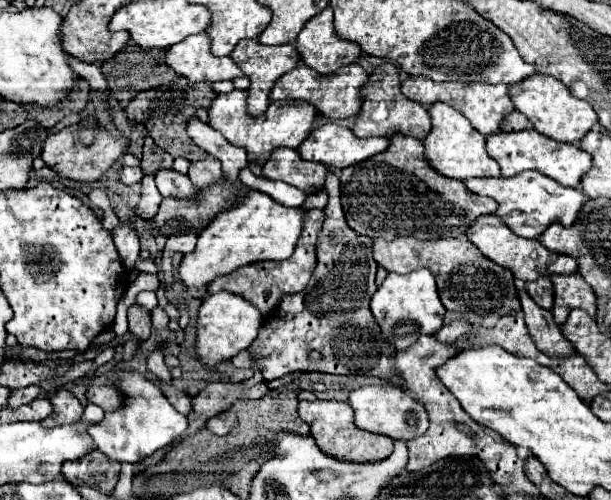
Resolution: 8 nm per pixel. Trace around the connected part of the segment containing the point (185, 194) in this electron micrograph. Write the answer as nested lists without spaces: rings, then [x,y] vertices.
[[[160,169],[156,173],[156,187],[162,197],[174,197],[174,199],[196,199],[200,193],[190,183],[188,175],[182,175],[172,169]]]

